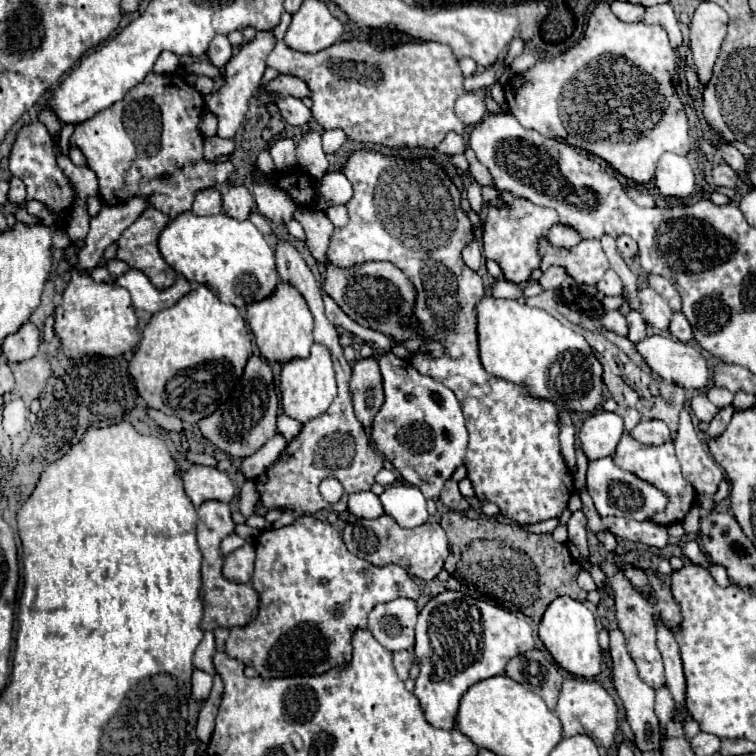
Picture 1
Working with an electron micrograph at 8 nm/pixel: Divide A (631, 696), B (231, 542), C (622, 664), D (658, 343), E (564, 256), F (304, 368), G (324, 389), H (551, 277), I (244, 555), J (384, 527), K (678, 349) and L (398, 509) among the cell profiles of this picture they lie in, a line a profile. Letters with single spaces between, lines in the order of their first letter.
A C
B
D K
E
F G
H
I
J
L

